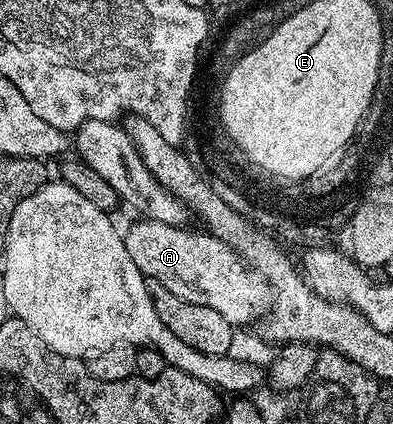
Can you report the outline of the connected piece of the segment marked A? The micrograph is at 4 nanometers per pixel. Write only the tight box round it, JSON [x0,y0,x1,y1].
[124,218,271,328]

